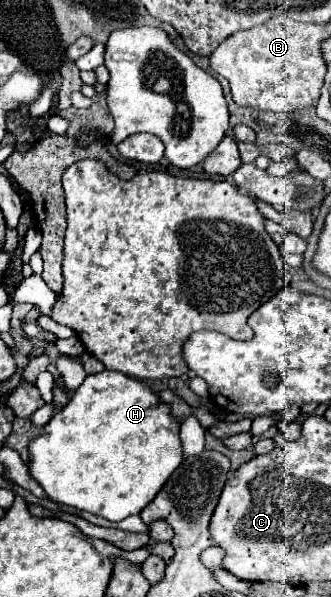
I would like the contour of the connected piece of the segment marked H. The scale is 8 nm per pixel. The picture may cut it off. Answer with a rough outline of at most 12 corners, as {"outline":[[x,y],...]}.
{"outline":[[86,376],[30,442],[54,502],[140,514],[184,460],[150,384]]}

